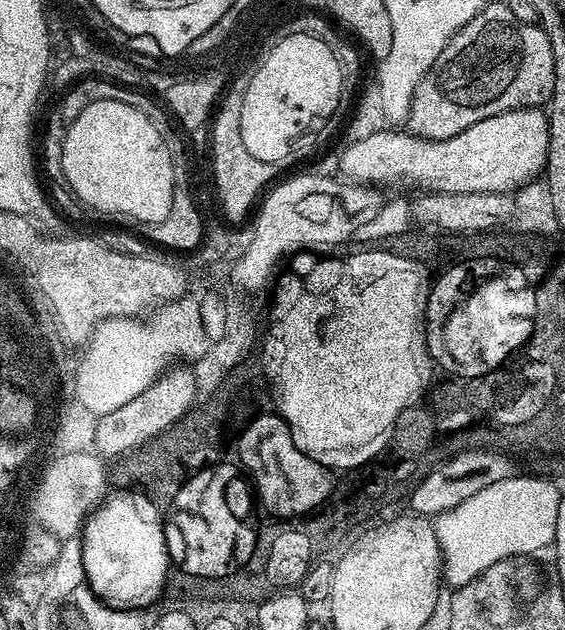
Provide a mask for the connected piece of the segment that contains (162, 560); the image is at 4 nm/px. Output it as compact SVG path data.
M140 491L128 493L126 497L119 497L110 501L109 505L101 502L85 519L81 541L81 565L85 568L84 580L93 589L96 598L113 607L123 610L144 610L144 605L149 605L161 593L166 579L170 576L171 566L167 547L163 543L161 533L161 516L150 500L145 499Z

